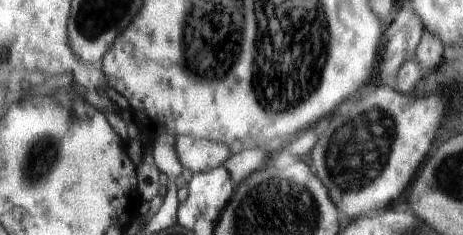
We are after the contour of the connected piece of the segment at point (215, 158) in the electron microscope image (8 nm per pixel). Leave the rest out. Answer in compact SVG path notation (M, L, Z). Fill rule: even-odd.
M191 136L175 137L176 152L182 166L188 167L195 174L223 166L231 155L231 149L226 143Z

